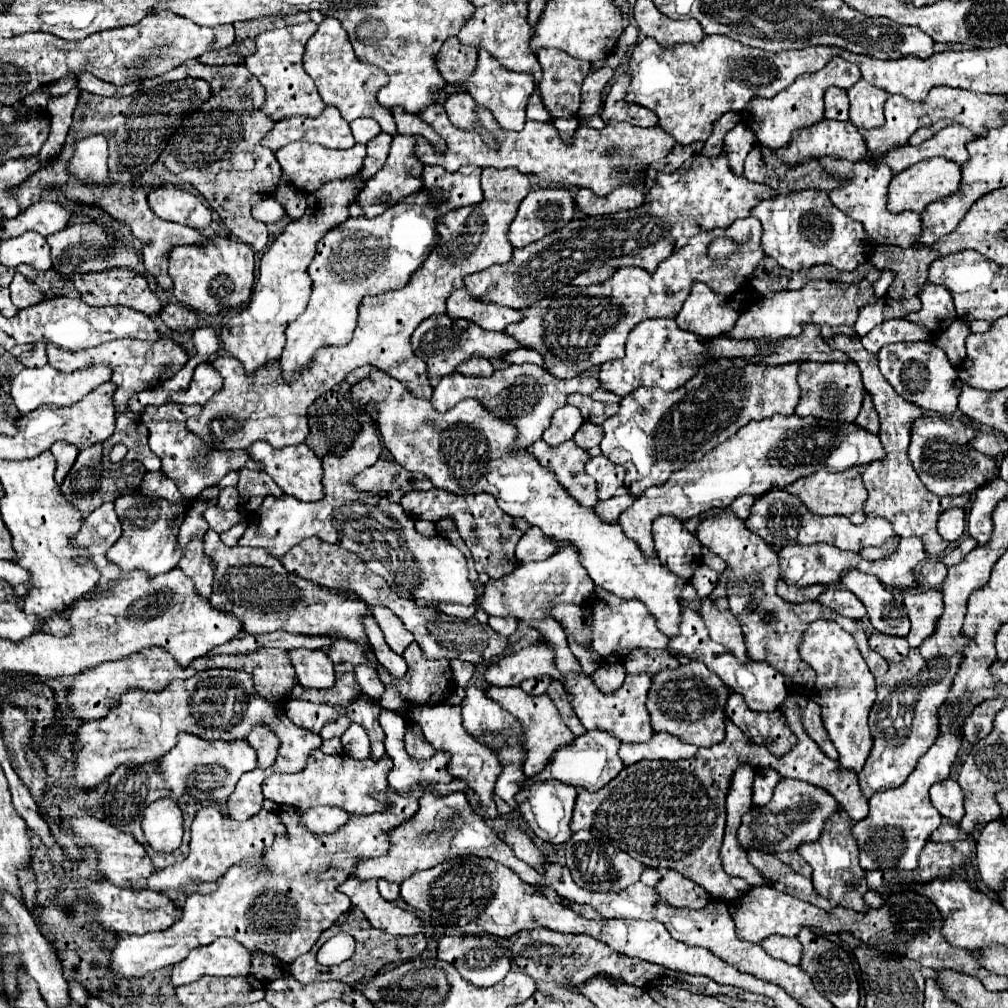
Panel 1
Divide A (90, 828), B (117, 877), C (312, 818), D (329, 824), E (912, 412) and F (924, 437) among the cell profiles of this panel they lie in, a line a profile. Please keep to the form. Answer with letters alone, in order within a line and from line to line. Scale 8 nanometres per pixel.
A B
C D
E
F

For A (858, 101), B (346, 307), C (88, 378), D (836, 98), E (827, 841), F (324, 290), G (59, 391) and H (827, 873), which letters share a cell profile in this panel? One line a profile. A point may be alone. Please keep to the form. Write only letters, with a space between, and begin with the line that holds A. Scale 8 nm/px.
A
B F
C G
D
E H

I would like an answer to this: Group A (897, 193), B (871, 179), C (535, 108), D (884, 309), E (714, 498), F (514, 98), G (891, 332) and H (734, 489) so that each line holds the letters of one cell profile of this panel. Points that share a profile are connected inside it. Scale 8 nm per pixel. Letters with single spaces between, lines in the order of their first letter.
A
B
C
D
E H
F
G

